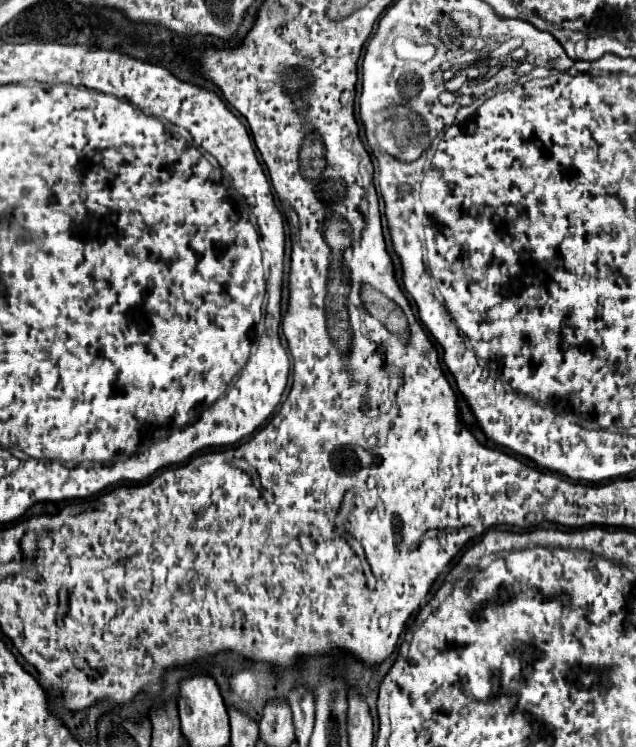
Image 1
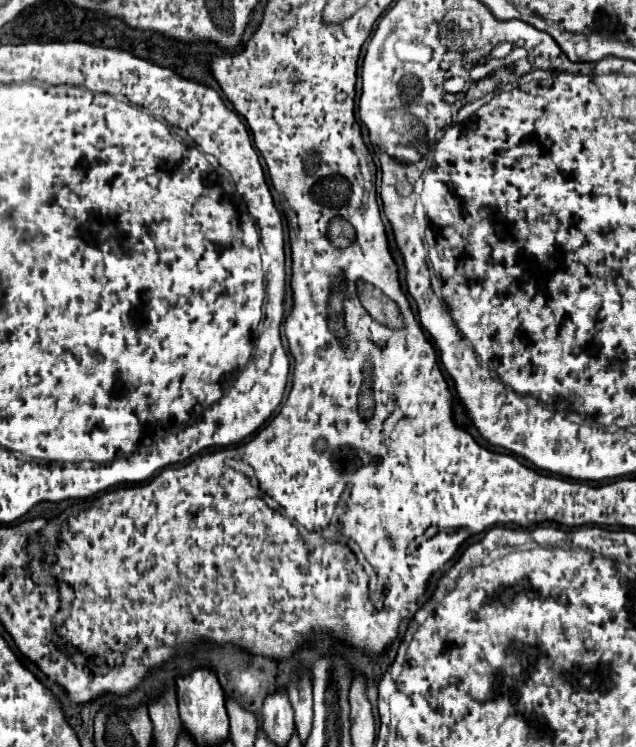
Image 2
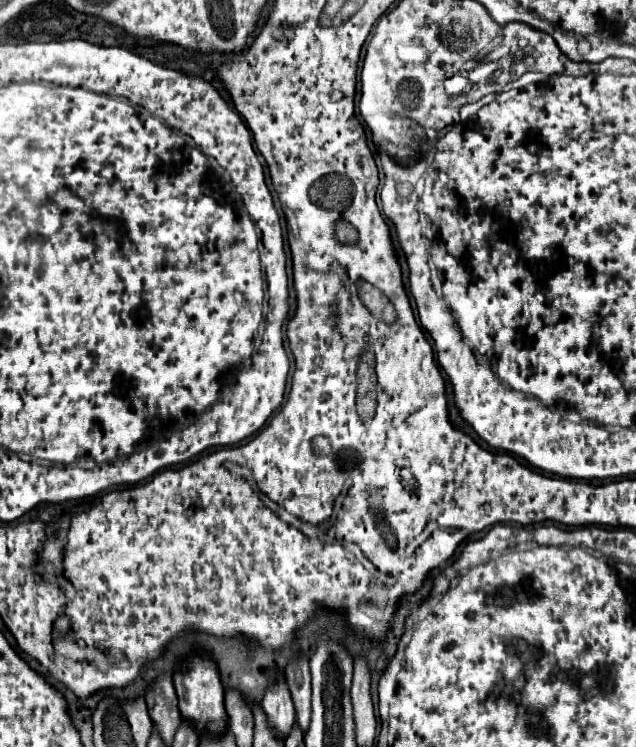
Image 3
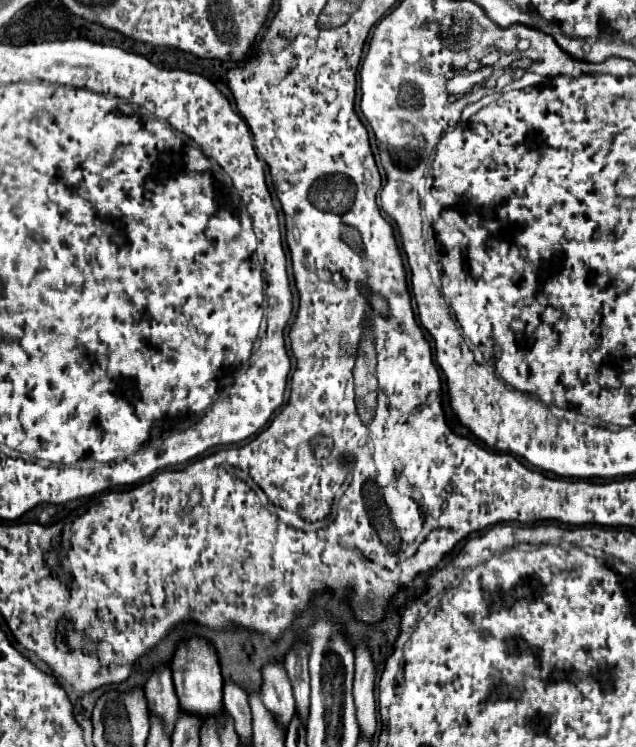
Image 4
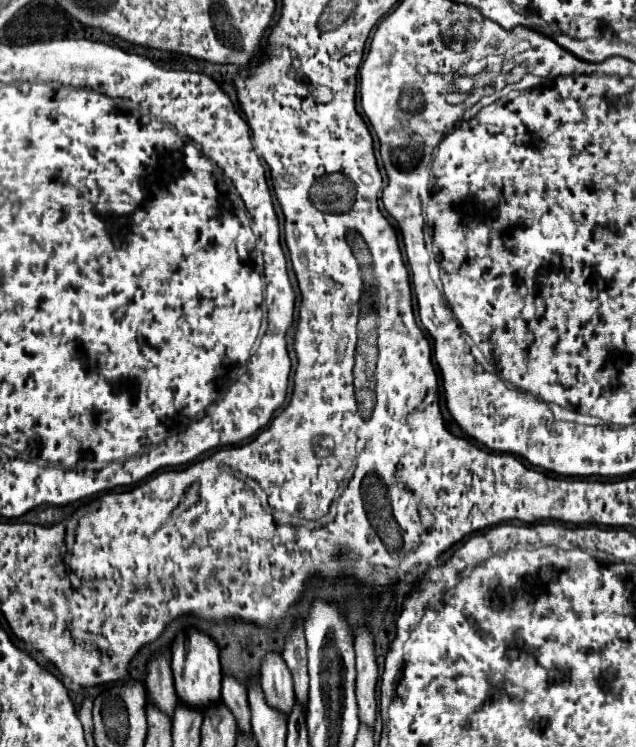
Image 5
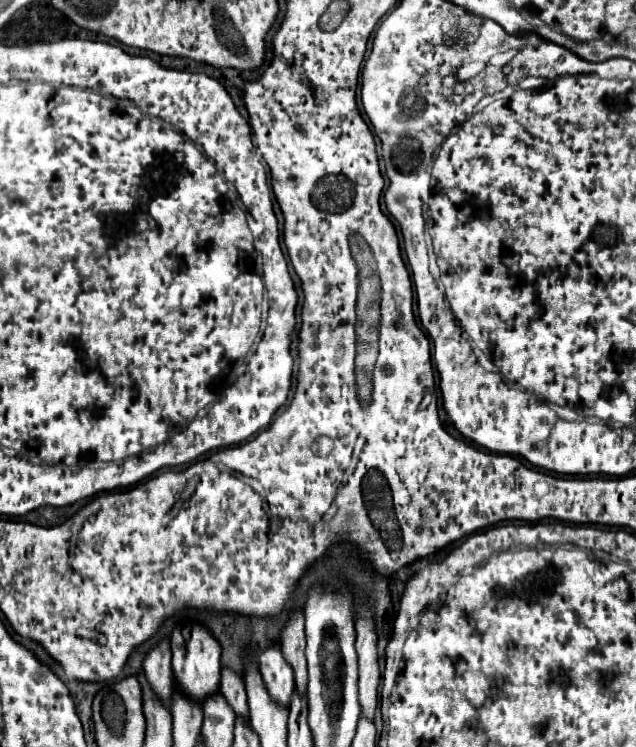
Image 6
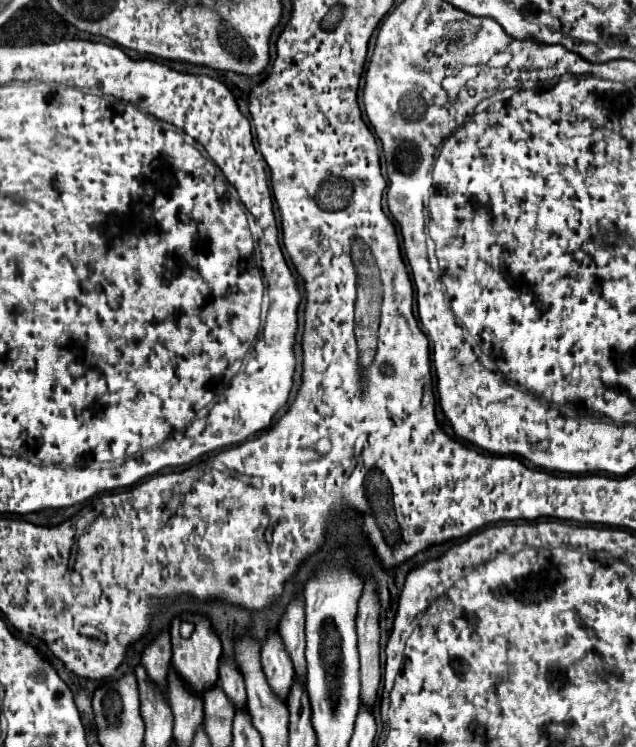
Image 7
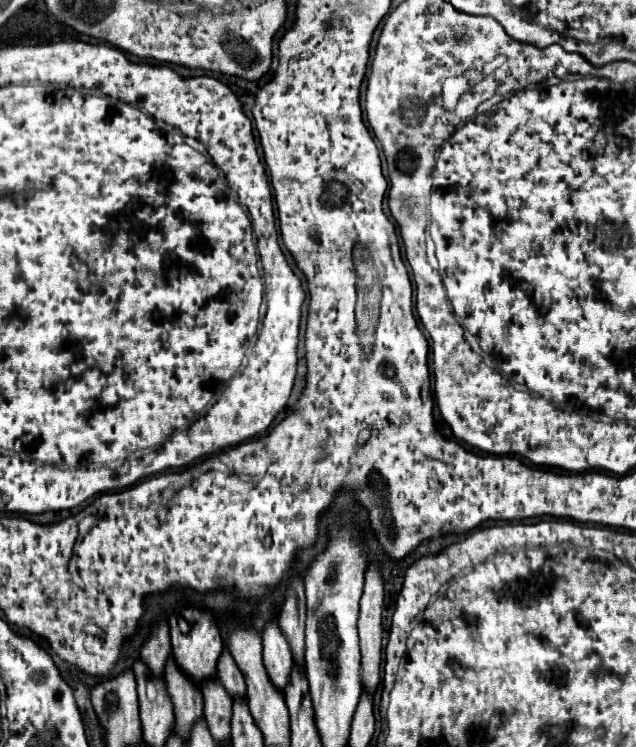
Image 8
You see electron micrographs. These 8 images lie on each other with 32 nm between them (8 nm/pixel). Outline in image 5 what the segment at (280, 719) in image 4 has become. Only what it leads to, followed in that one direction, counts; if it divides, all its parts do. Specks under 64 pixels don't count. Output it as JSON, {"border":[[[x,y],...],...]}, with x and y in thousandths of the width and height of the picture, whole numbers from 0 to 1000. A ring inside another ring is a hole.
{"border":[[[440,876],[421,878],[409,894],[409,916],[418,934],[418,942],[450,961],[462,948],[462,926],[459,926],[459,908]]]}

